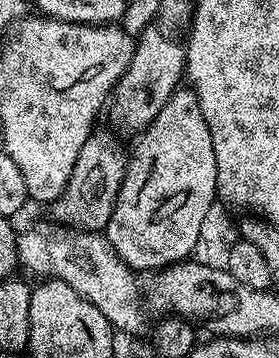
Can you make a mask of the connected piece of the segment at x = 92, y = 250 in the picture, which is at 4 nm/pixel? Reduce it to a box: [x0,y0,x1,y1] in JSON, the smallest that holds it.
[17,223,145,335]

